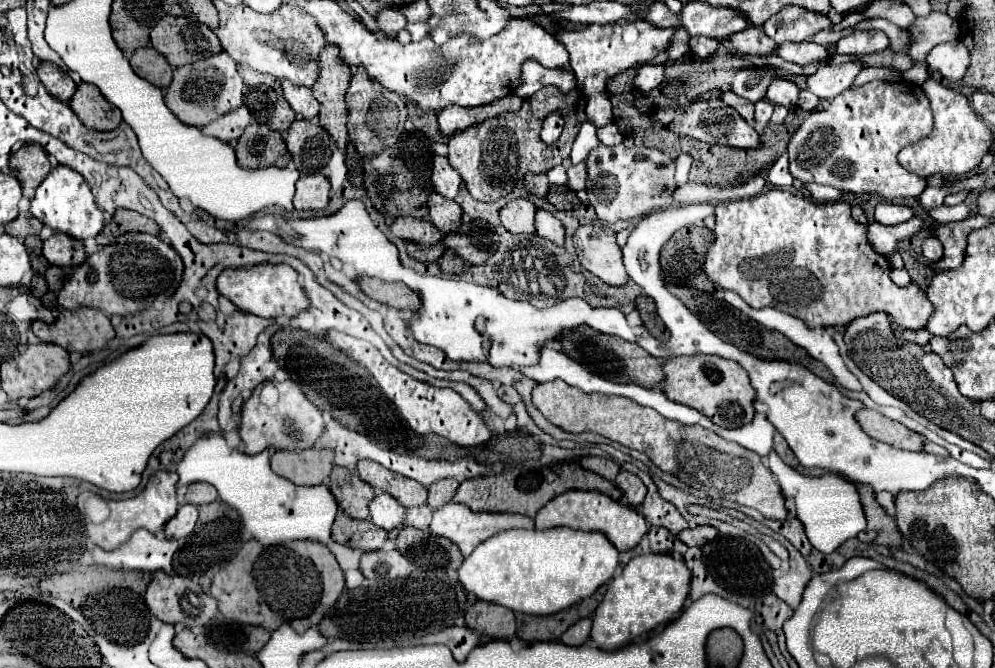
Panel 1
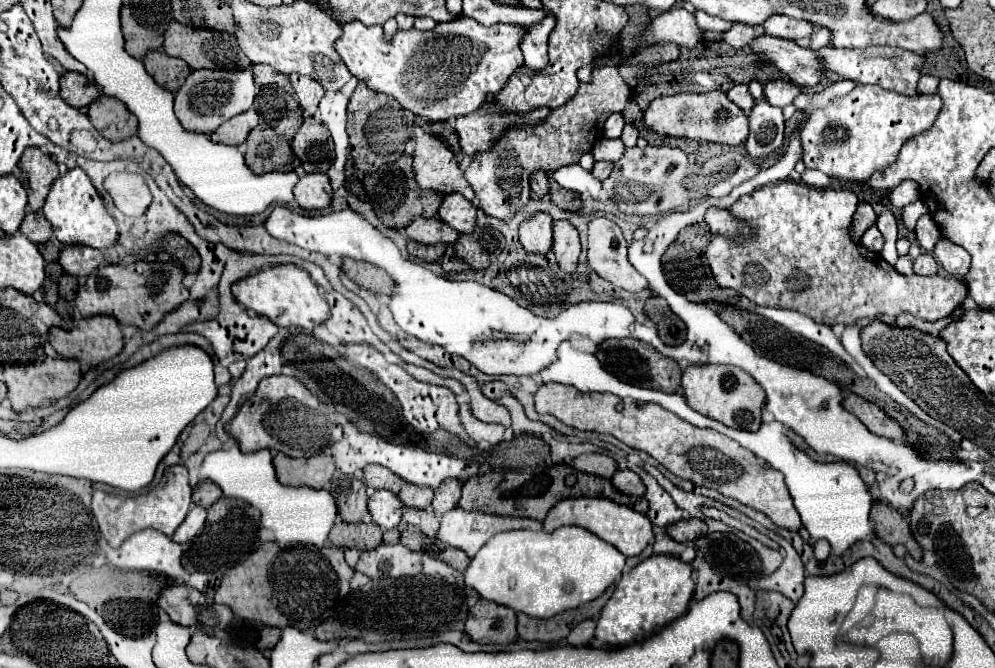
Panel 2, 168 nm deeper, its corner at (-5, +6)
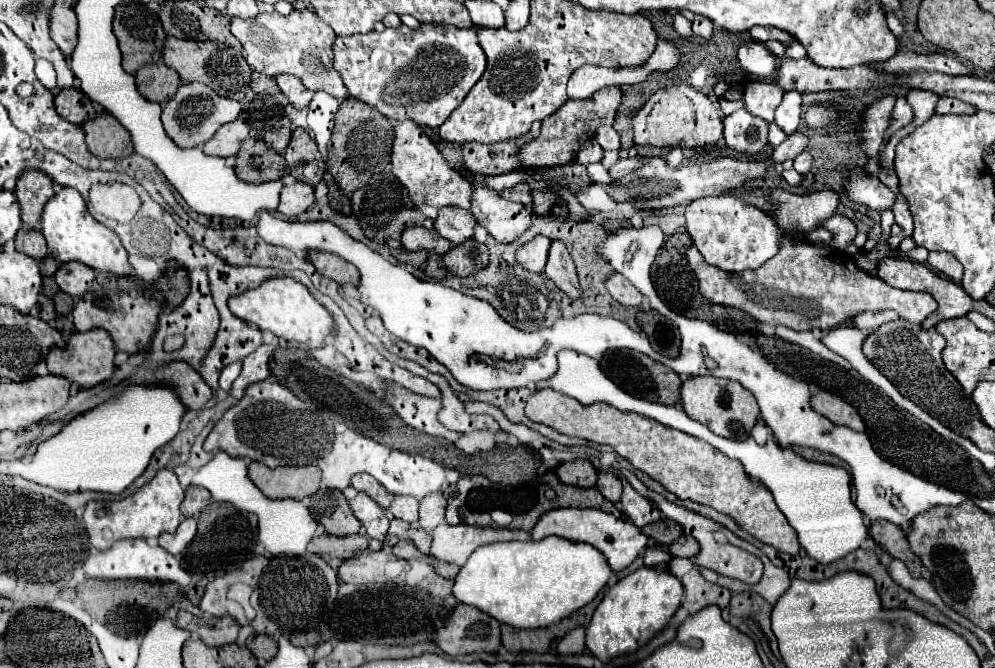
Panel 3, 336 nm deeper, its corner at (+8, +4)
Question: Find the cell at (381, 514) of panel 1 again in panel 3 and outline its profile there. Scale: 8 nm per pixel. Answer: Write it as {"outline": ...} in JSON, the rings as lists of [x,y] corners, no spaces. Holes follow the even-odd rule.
{"outline":[[[358,493],[350,501],[350,507],[354,517],[364,525],[368,537],[382,541],[388,535],[388,517],[372,497],[368,497],[366,493]]]}

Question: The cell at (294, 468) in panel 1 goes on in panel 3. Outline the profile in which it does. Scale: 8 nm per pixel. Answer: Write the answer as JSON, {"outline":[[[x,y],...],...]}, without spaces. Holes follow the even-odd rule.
{"outline":[[[256,461],[248,465],[248,477],[270,499],[304,499],[320,489],[320,469],[314,465],[268,469]]]}

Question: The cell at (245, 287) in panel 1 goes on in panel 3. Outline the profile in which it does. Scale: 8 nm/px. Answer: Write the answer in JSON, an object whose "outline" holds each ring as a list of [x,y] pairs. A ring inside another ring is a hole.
{"outline":[[[290,277],[268,279],[260,287],[248,289],[242,295],[232,297],[228,305],[238,319],[246,323],[254,323],[262,331],[272,331],[276,337],[282,337],[286,341],[304,343],[308,349],[322,347],[326,339],[334,333],[330,313],[310,295],[310,291],[302,283]]]}

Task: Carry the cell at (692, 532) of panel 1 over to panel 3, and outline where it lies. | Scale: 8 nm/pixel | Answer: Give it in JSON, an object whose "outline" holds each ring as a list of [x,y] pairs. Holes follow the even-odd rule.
{"outline":[[[670,519],[654,521],[654,523],[646,525],[646,527],[642,527],[640,531],[642,531],[644,535],[652,537],[656,543],[666,543],[666,545],[684,535],[684,533],[682,533],[682,527],[678,527],[678,523],[674,523],[674,521],[670,521]]]}

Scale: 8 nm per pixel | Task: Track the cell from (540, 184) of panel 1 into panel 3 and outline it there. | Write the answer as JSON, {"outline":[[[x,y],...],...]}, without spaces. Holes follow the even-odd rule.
{"outline":[[[518,183],[516,187],[512,189],[504,189],[500,193],[504,199],[508,201],[516,201],[516,203],[522,203],[526,209],[532,207],[532,197],[530,197],[530,189],[528,189],[528,183]]]}

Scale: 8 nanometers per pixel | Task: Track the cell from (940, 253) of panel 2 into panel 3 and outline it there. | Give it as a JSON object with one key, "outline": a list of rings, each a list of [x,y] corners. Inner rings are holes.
{"outline":[[[930,253],[928,263],[932,269],[936,269],[940,275],[960,283],[962,281],[962,265],[958,263],[958,259],[954,259],[954,255],[950,253]]]}

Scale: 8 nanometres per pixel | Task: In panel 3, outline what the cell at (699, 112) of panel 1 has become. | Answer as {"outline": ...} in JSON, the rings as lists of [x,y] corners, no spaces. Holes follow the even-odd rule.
{"outline":[[[674,85],[668,89],[656,91],[646,105],[634,115],[634,143],[636,145],[652,145],[656,147],[700,147],[714,145],[722,139],[722,111],[718,103],[710,101],[704,93],[688,87]]]}

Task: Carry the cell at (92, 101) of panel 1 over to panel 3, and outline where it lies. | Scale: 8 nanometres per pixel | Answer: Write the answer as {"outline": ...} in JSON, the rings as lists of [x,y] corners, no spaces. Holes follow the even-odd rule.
{"outline":[[[100,113],[96,119],[84,123],[82,129],[90,153],[100,159],[122,159],[134,153],[130,133],[110,113]]]}

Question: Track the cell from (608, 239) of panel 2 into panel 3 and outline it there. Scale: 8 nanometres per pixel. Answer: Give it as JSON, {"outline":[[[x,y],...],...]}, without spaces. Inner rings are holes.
{"outline":[[[614,273],[610,279],[606,279],[606,287],[608,287],[610,295],[612,295],[618,303],[622,303],[622,305],[640,307],[642,301],[644,301],[642,293],[640,293],[634,285],[630,285],[630,283],[628,283],[622,275],[618,275],[618,273]]]}

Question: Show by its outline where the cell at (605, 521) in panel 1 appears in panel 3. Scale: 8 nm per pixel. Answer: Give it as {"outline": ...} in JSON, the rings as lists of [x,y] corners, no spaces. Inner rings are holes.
{"outline":[[[554,509],[554,511],[548,511],[546,515],[542,515],[542,519],[538,519],[536,527],[532,529],[532,539],[540,541],[550,535],[564,537],[572,543],[588,543],[588,545],[596,547],[598,551],[602,551],[602,555],[606,557],[612,571],[626,569],[648,543],[648,537],[638,527],[634,527],[630,521],[616,519],[614,515],[598,511],[598,509]]]}

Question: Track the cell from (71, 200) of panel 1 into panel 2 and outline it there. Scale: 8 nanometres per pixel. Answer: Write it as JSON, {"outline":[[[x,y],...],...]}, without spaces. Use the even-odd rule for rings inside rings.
{"outline":[[[69,169],[65,175],[55,179],[55,185],[51,185],[47,201],[43,205],[43,213],[51,223],[55,237],[63,245],[89,245],[95,249],[103,249],[117,241],[117,223],[107,213],[107,207],[101,201],[97,189],[81,169]]]}

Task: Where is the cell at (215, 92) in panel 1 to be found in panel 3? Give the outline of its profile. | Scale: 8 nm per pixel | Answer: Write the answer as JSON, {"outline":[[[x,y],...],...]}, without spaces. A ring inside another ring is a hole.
{"outline":[[[182,83],[178,93],[164,105],[162,109],[162,123],[166,135],[182,149],[192,149],[204,145],[224,123],[230,123],[238,117],[240,103],[220,97],[210,87],[202,83]]]}

